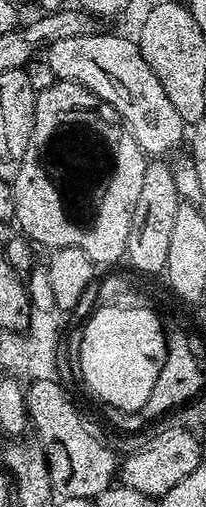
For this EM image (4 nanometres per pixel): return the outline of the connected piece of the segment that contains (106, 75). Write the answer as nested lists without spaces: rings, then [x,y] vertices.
[[[96,30],[90,36],[74,36],[73,38],[57,38],[46,45],[47,57],[45,63],[50,70],[53,70],[56,80],[73,80],[76,84],[81,84],[89,89],[97,98],[109,102],[113,110],[123,120],[123,125],[133,134],[137,146],[142,152],[146,152],[148,157],[163,158],[166,152],[174,153],[179,143],[185,140],[185,125],[181,114],[173,110],[173,102],[165,98],[165,89],[161,82],[157,82],[157,74],[149,70],[149,62],[141,54],[138,43],[127,36],[118,36],[115,32],[102,32]]]

